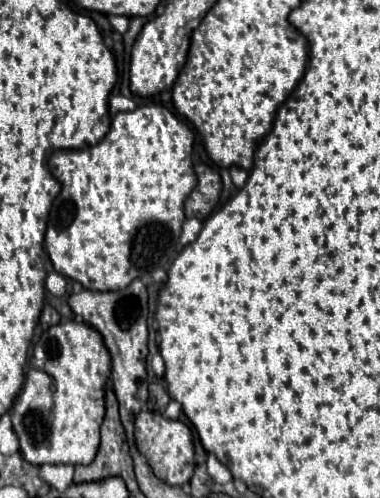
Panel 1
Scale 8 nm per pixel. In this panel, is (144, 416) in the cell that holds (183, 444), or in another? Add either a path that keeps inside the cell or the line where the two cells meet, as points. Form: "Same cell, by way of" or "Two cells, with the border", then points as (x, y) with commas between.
Same cell, by way of (177, 434), (165, 425)

